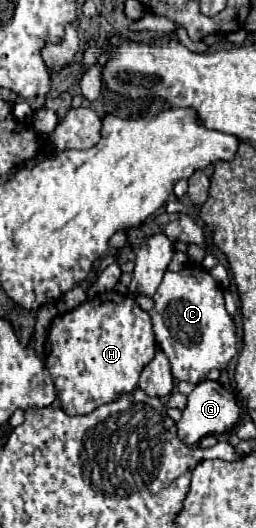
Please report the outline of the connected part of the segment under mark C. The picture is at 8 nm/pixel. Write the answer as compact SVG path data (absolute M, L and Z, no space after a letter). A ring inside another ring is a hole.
M188 265L178 273L166 271L152 299L154 307L148 313L152 317L154 337L170 361L176 381L200 383L210 369L224 369L236 355L234 321L226 313L220 285L206 269Z

